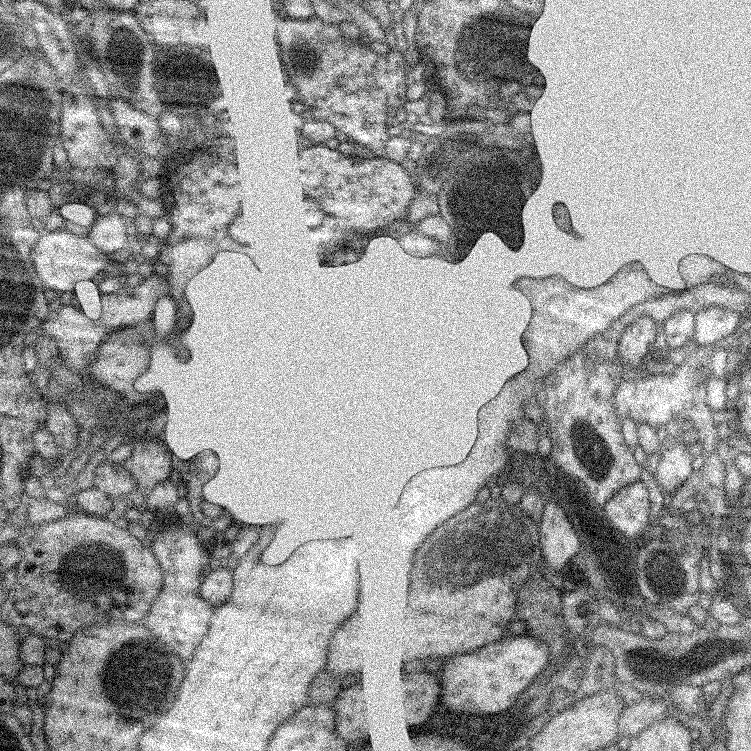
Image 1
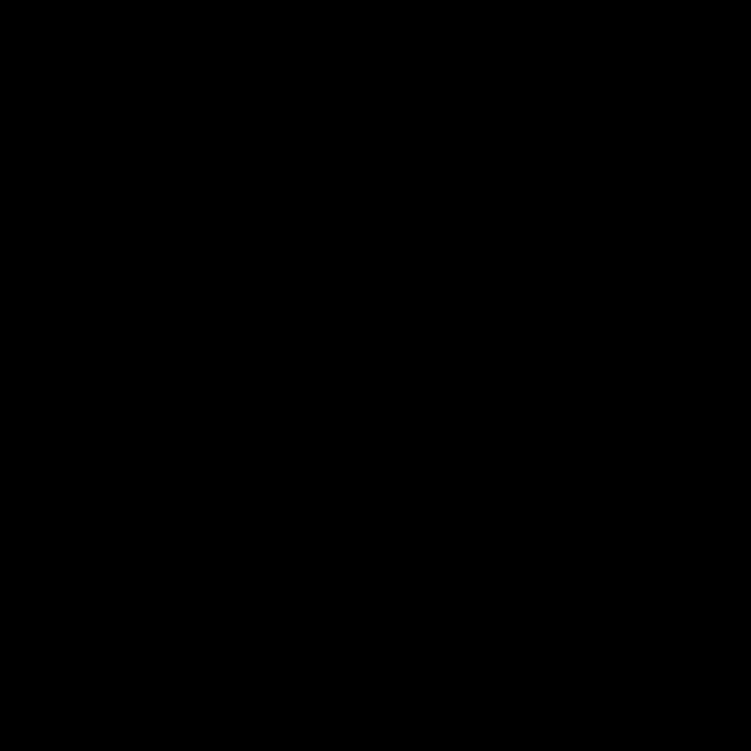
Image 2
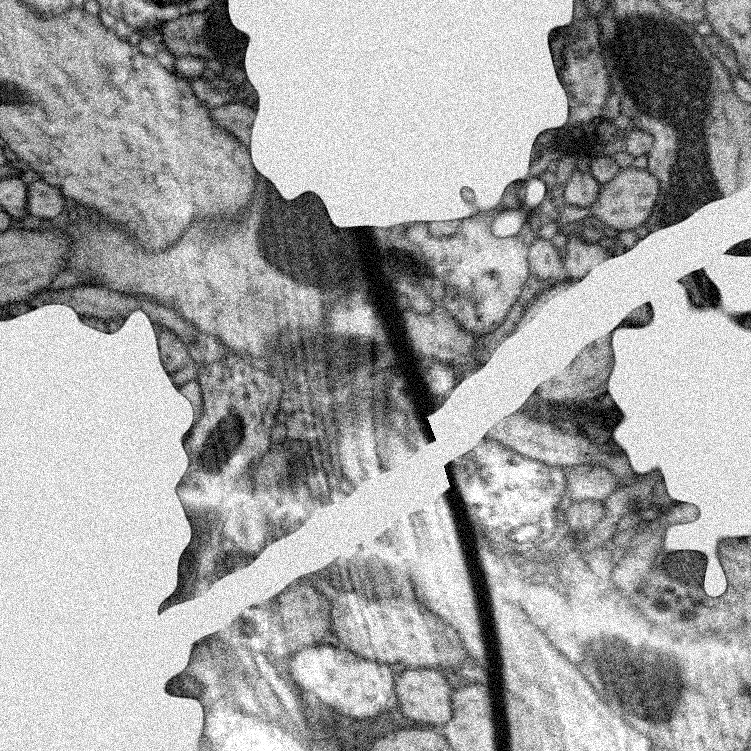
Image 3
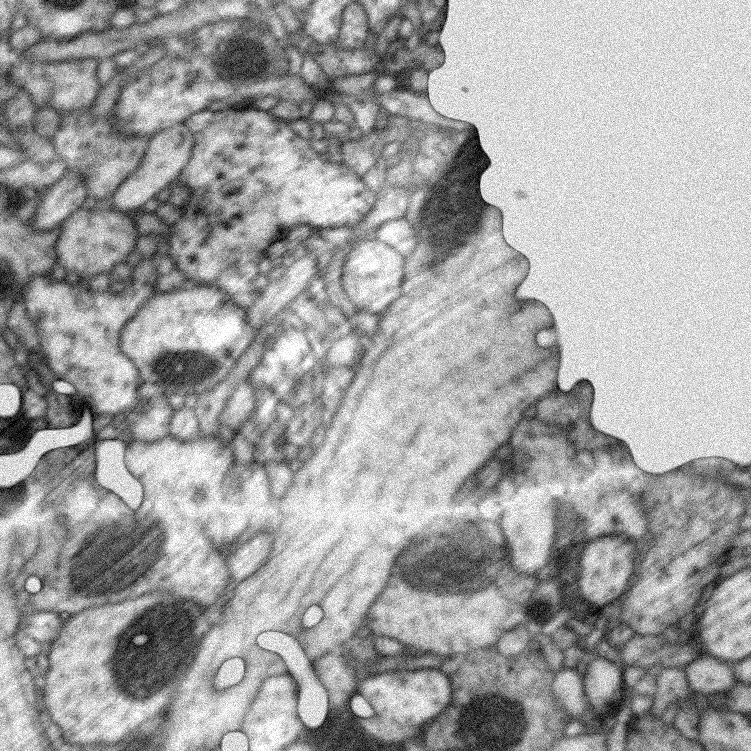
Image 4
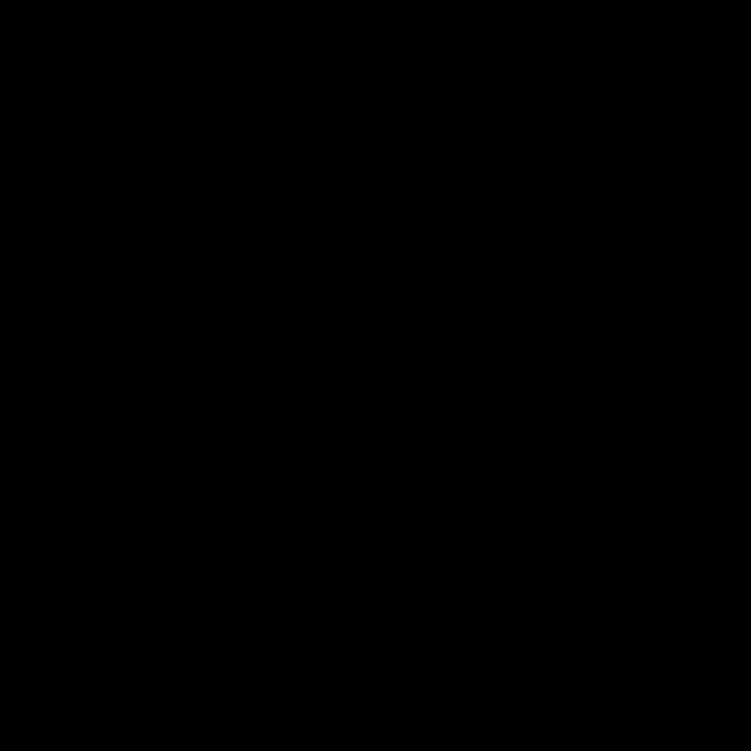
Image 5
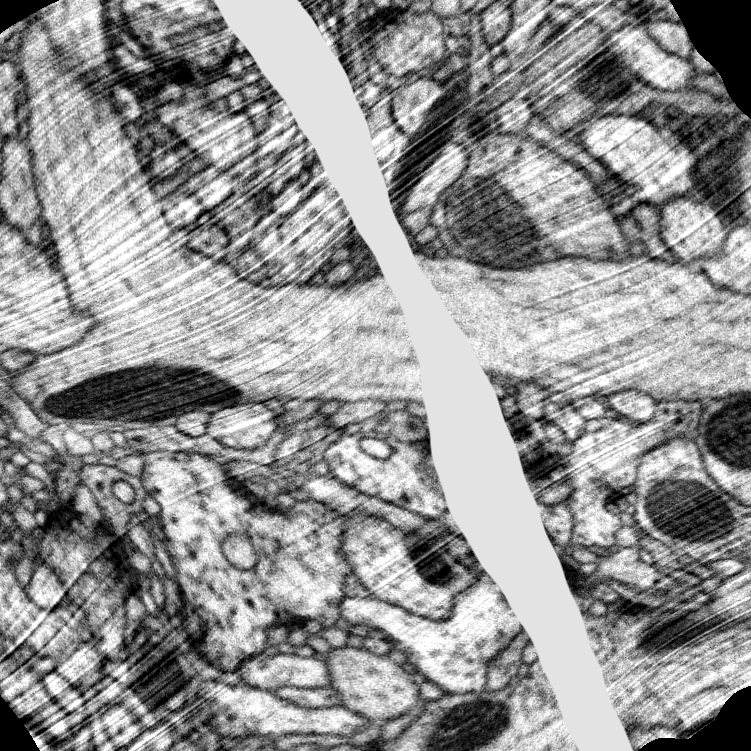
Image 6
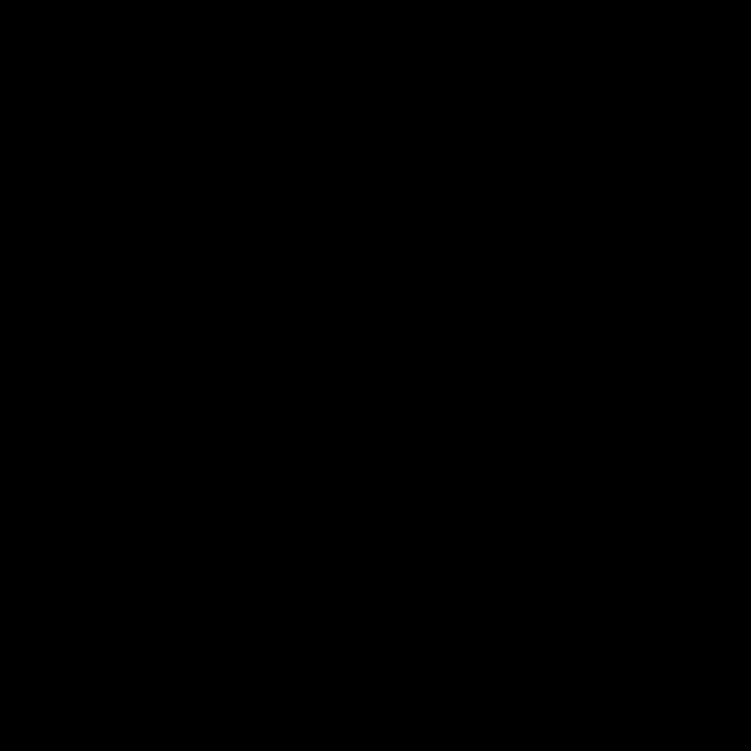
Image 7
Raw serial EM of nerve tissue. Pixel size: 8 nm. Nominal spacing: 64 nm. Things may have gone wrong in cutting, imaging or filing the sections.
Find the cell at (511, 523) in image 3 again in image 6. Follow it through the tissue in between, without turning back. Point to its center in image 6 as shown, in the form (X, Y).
(402, 480)

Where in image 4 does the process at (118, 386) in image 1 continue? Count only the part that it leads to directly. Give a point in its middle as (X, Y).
(189, 340)

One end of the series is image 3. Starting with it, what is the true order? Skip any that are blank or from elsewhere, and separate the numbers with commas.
3, 1, 6, 4

